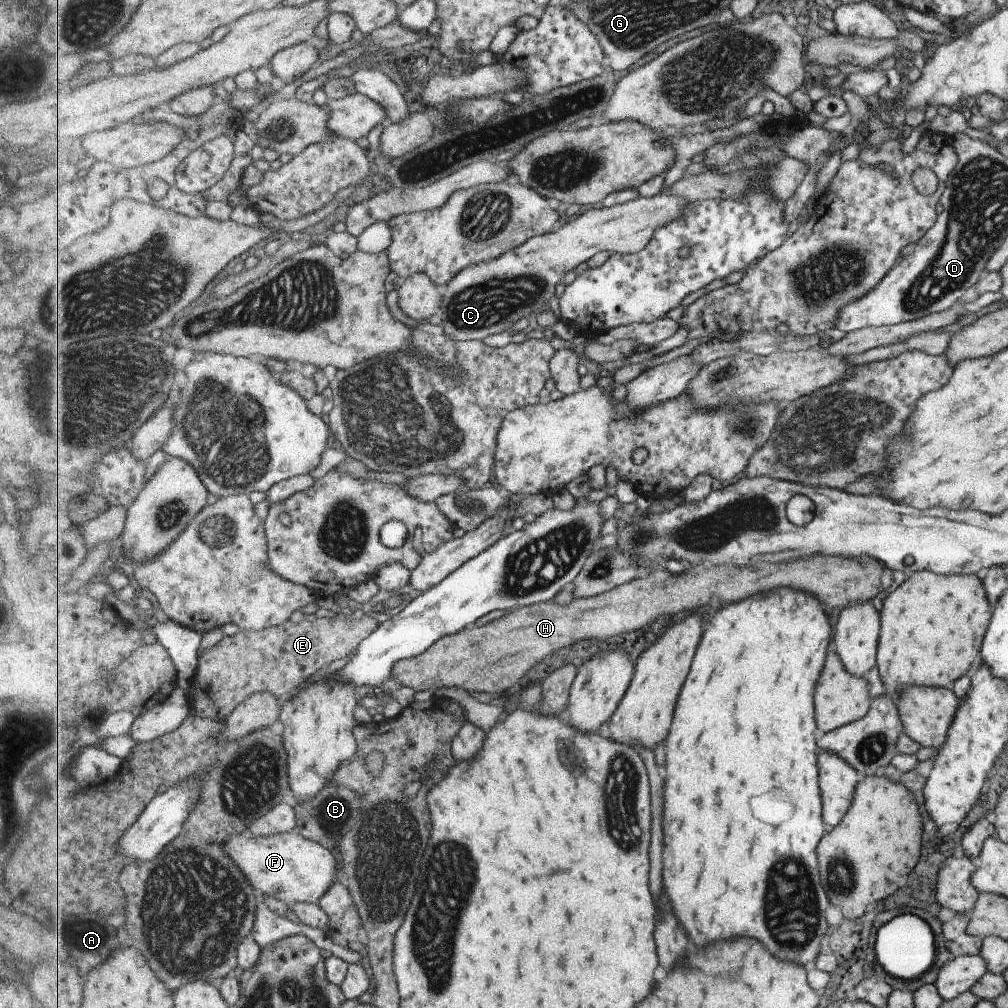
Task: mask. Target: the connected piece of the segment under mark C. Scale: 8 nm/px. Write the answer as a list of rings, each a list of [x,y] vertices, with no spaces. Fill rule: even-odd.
[[[661,192],[621,205],[589,209],[555,232],[536,236],[499,258],[465,268],[465,272],[459,272],[446,284],[446,293],[442,296],[440,315],[445,334],[459,342],[481,341],[497,332],[511,333],[512,323],[535,318],[548,309],[564,274],[603,250],[622,255],[640,253],[658,228],[684,215],[690,204]]]

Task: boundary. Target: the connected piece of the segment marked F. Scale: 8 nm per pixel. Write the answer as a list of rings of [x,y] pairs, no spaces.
[[[295,831],[277,833],[268,837],[255,837],[249,832],[235,833],[228,836],[228,839],[222,844],[222,848],[235,861],[235,864],[238,864],[243,876],[247,877],[260,895],[276,898],[289,906],[302,902],[318,904],[319,899],[336,881],[337,866],[340,867],[340,863],[331,856],[331,850],[327,850],[317,841],[309,840]]]

